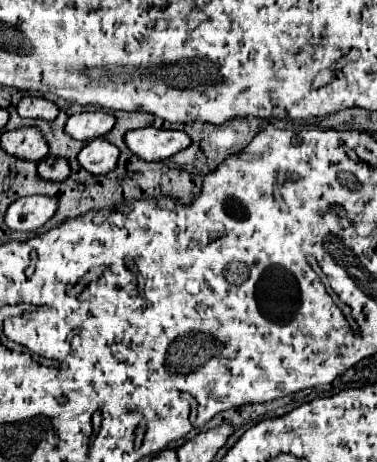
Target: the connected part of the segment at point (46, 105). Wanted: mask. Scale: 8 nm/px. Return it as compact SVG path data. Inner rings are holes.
M24 97L16 109L20 117L44 119L44 121L52 121L58 115L58 107L52 101L42 97Z

